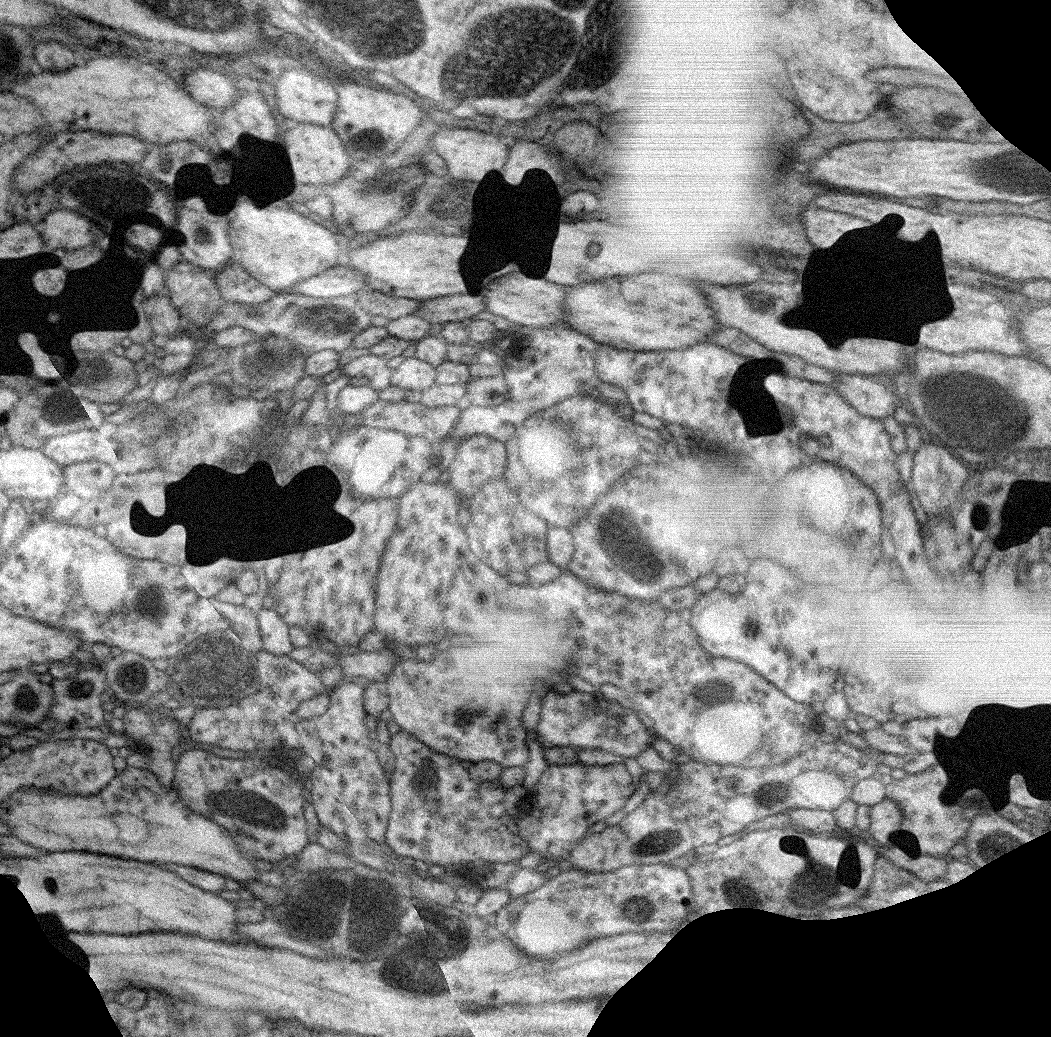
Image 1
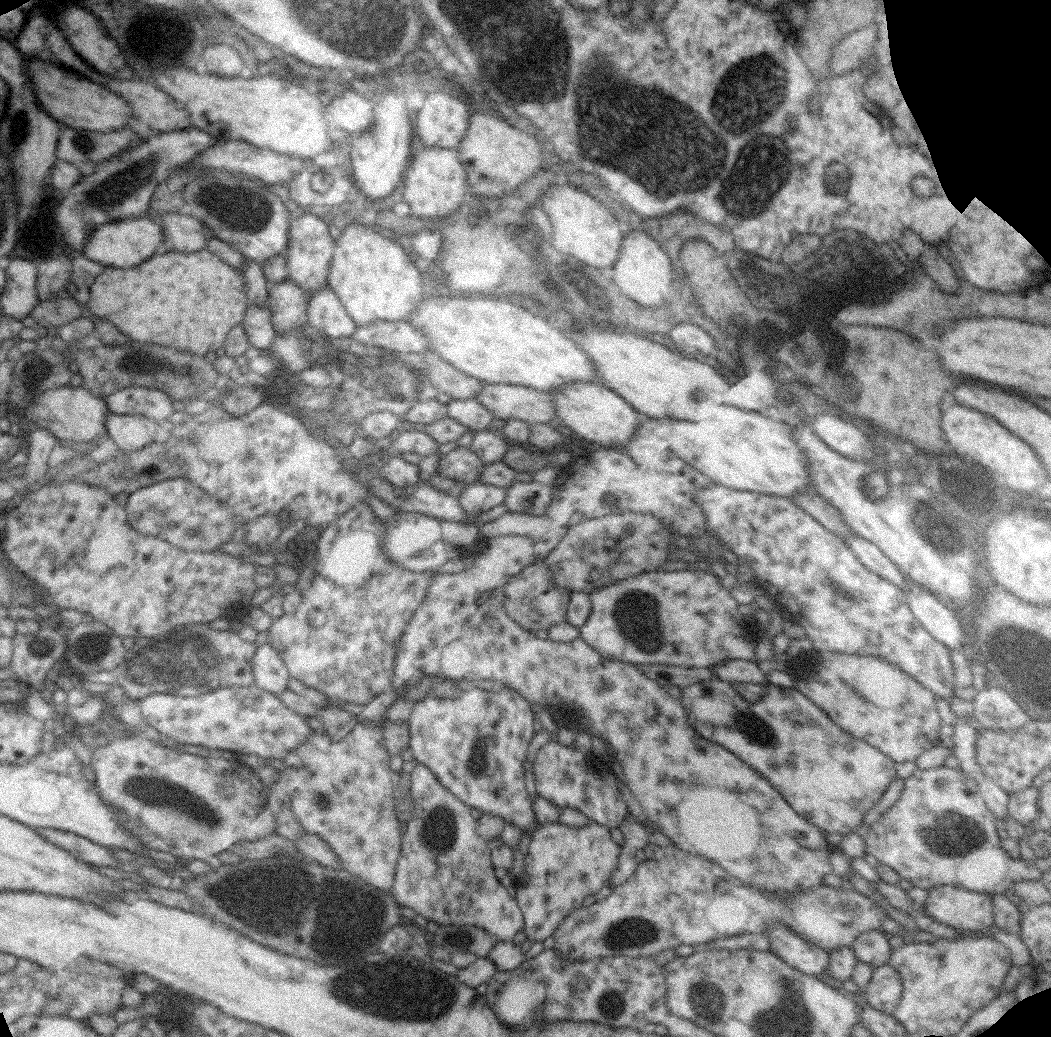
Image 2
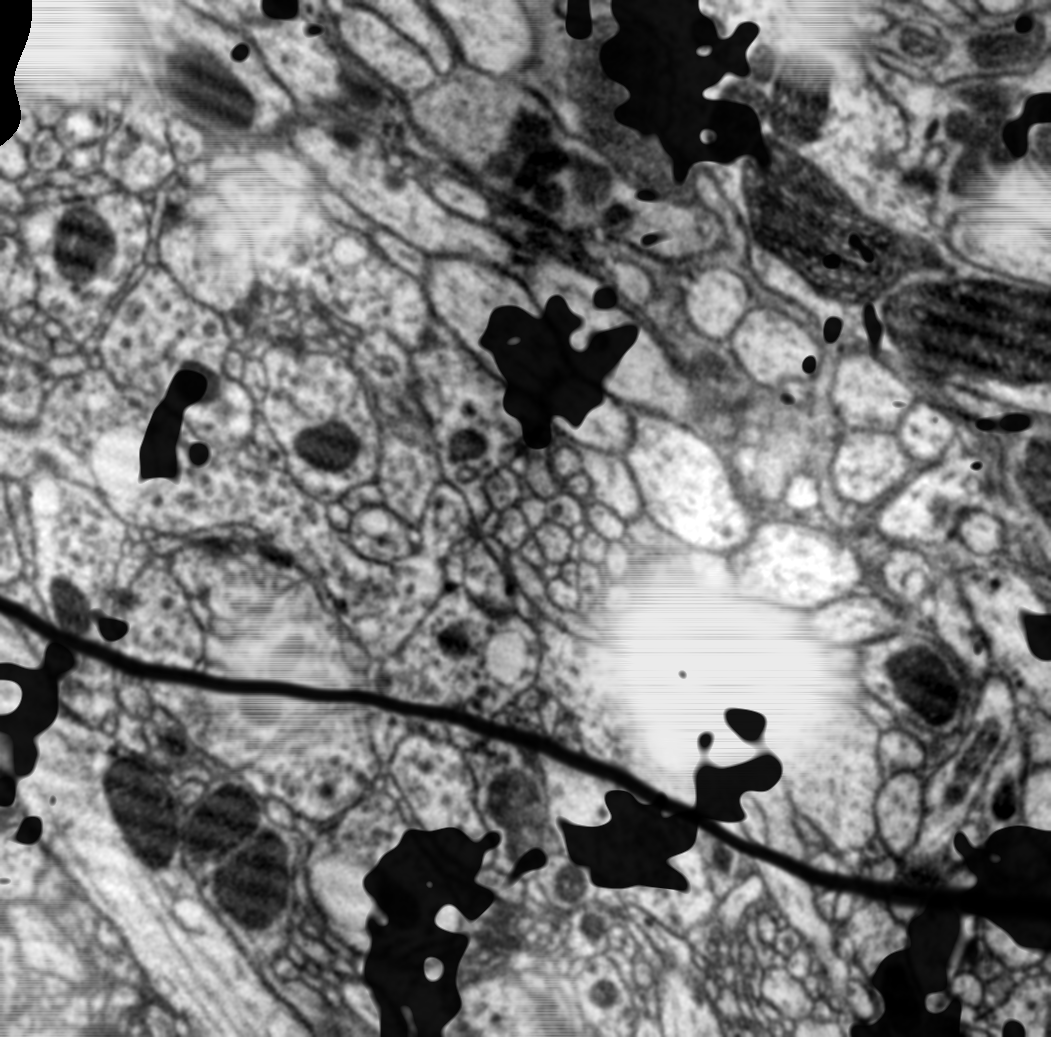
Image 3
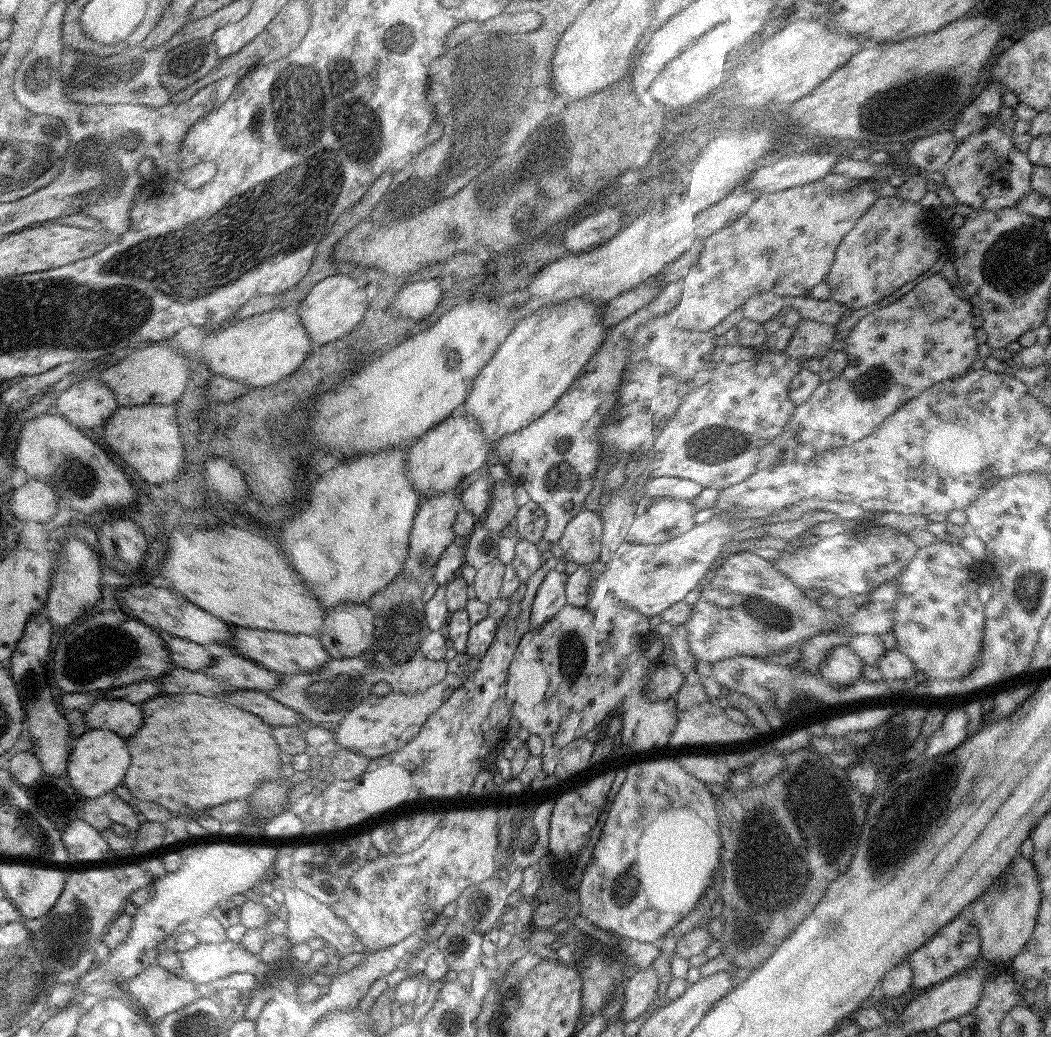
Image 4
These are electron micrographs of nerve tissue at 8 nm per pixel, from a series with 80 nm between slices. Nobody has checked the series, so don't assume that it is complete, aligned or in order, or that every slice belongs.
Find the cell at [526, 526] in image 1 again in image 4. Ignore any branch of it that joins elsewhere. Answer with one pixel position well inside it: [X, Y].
[666, 521]

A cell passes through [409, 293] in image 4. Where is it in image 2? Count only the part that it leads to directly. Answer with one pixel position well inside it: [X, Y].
[690, 340]

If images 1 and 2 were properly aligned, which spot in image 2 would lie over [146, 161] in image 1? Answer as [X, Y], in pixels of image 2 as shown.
[282, 181]

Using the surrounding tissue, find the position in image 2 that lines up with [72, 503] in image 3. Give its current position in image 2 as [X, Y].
[711, 890]

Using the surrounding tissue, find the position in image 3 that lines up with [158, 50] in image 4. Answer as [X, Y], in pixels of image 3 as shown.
[950, 28]

